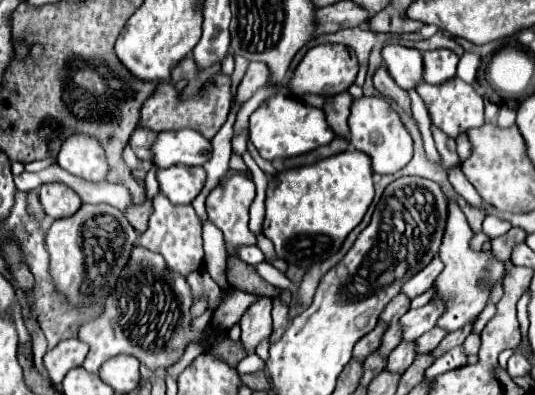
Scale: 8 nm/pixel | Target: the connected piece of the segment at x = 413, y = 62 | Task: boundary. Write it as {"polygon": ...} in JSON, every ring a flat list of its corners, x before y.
{"polygon":[[390,44,382,48,382,60,398,86,416,88,420,82,424,82,424,64,418,50]]}

